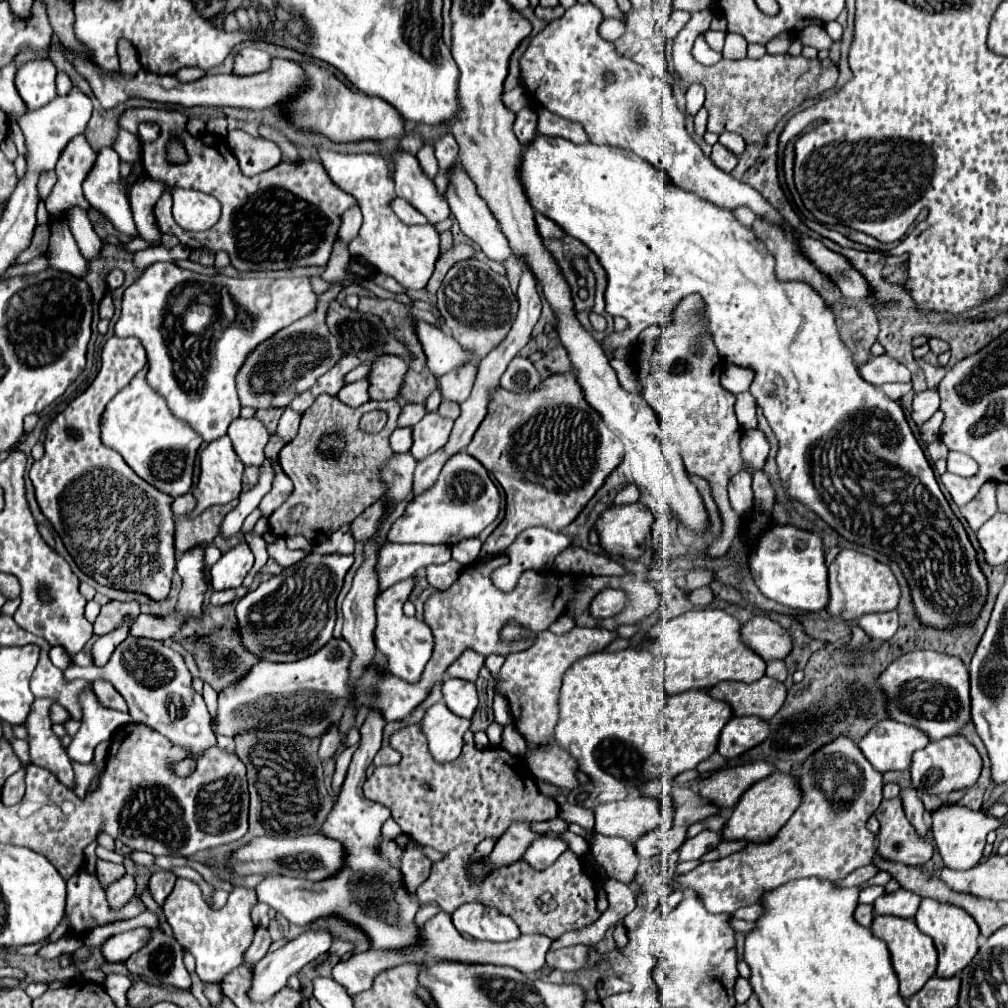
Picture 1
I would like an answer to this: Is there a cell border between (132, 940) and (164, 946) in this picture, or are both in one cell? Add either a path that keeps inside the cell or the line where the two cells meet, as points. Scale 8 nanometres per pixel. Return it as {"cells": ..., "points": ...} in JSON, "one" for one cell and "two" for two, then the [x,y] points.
{"cells":"two","points":[[125,962],[129,960],[129,957],[133,955],[133,953],[139,951],[141,947],[144,947],[150,941],[152,930]]}

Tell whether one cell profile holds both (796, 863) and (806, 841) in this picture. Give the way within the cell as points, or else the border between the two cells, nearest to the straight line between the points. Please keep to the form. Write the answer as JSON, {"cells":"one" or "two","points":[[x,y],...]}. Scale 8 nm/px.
{"cells":"one","points":[[799,852]]}

